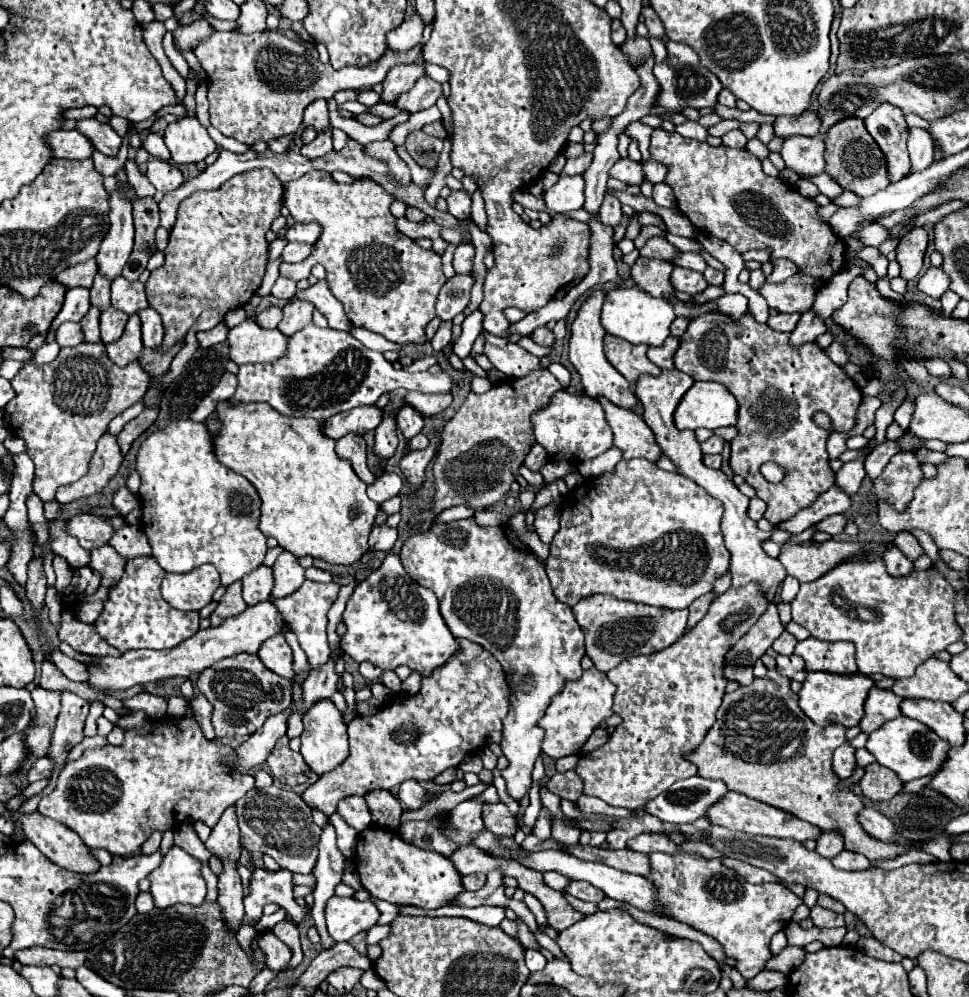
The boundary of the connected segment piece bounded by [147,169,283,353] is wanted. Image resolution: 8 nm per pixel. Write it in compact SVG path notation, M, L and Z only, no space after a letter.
M265 169L239 173L225 181L219 189L197 191L179 205L177 221L171 229L169 245L165 249L165 263L159 269L151 271L151 277L147 281L149 305L161 315L165 327L165 339L157 351L165 353L181 337L185 337L185 333L191 329L203 309L217 309L227 313L231 309L243 307L251 299L251 295L257 293L267 265L269 243L265 241L265 233L271 229L271 223L281 215L281 205L283 185L273 175L273 171Z

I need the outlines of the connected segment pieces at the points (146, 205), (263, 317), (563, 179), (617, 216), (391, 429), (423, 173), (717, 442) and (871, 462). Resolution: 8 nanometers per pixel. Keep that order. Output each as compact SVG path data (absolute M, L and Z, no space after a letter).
M151 197L135 199L133 219L135 219L135 247L121 273L127 281L137 281L139 275L145 271L149 257L157 251L155 247L155 229L159 227L157 203Z
M269 305L265 311L261 311L261 313L257 315L255 321L257 321L261 327L265 327L265 329L275 329L275 327L279 325L281 317L283 317L281 307L277 307L277 305Z
M561 173L559 181L543 197L551 211L569 213L583 207L583 201L585 201L583 189L585 189L585 181L581 175L571 177L571 175Z
M605 193L605 201L601 205L601 211L599 211L599 219L611 227L615 227L619 221L621 221L623 213L621 213L621 203L619 199L613 195L613 193Z
M397 411L383 413L379 427L375 429L375 453L379 459L387 459L397 449Z
M404 145L397 146L396 150L401 159L408 165L412 180L415 181L415 183L421 183L423 189L427 189L427 187L429 187L429 181L431 181L431 177L436 174L437 169L431 170L419 166L409 153L407 153Z
M713 435L707 441L703 441L701 447L703 447L703 453L721 453L723 451L723 439Z
M887 439L887 441L883 441L881 445L877 445L877 447L869 453L869 457L867 457L867 461L865 461L865 471L867 471L867 475L869 475L871 479L877 477L877 475L881 475L883 467L889 463L889 459L891 459L895 453L899 453L899 443L897 443L897 441Z

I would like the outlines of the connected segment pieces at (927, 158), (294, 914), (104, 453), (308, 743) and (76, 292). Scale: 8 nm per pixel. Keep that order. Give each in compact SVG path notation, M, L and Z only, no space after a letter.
M909 127L907 147L909 147L909 155L911 155L911 165L913 165L911 173L917 173L917 171L923 171L925 167L929 167L929 163L933 161L933 139L927 133L927 129Z
M253 869L251 881L249 881L249 895L245 895L245 913L249 913L253 919L259 919L267 903L277 903L289 913L295 925L307 921L309 919L307 907L297 905L293 899L291 877L293 873L287 869L281 869L275 873Z
M103 433L101 439L97 441L97 449L91 459L91 467L89 467L87 475L71 485L59 487L55 499L59 503L71 503L71 501L95 495L111 481L111 477L117 473L121 461L123 461L123 453L117 445L117 437Z
M325 699L325 703L317 703L317 707L311 707L309 713L305 713L303 717L303 733L301 733L301 755L307 763L307 767L317 773L317 775L325 775L329 771L333 771L335 767L339 767L347 757L349 757L349 745L347 745L347 727L341 719L341 711L337 711L337 707L333 707L333 703L329 699Z
M73 287L67 291L65 295L65 303L59 311L59 315L53 319L51 323L51 331L47 335L47 343L55 341L55 329L65 323L65 321L81 321L83 315L89 311L91 303L89 303L89 289L85 287Z

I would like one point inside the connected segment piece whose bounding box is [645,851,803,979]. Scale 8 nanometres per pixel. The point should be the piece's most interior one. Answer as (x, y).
(703, 893)

